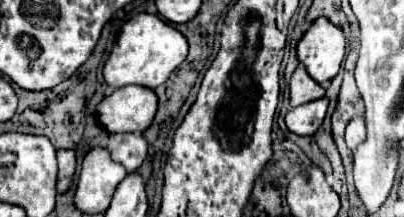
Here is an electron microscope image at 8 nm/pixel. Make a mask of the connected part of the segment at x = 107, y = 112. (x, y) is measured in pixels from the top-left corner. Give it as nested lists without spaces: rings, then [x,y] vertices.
[[[126,85],[106,95],[98,107],[98,123],[108,133],[144,133],[154,115],[158,99],[152,89]]]

